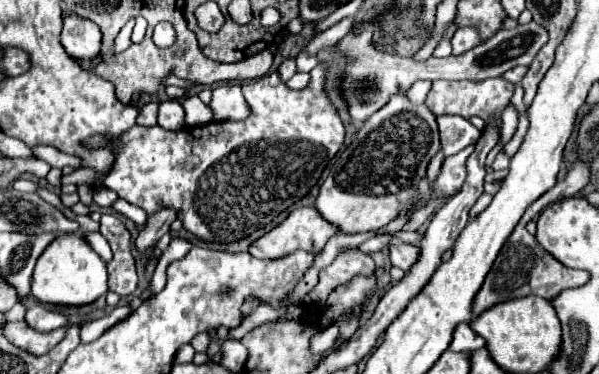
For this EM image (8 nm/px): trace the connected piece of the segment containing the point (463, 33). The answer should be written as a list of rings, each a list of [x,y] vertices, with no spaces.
[[[464,26],[464,28],[458,28],[456,34],[452,36],[452,54],[464,54],[468,50],[472,50],[474,46],[482,44],[480,40],[480,34],[474,26]]]

